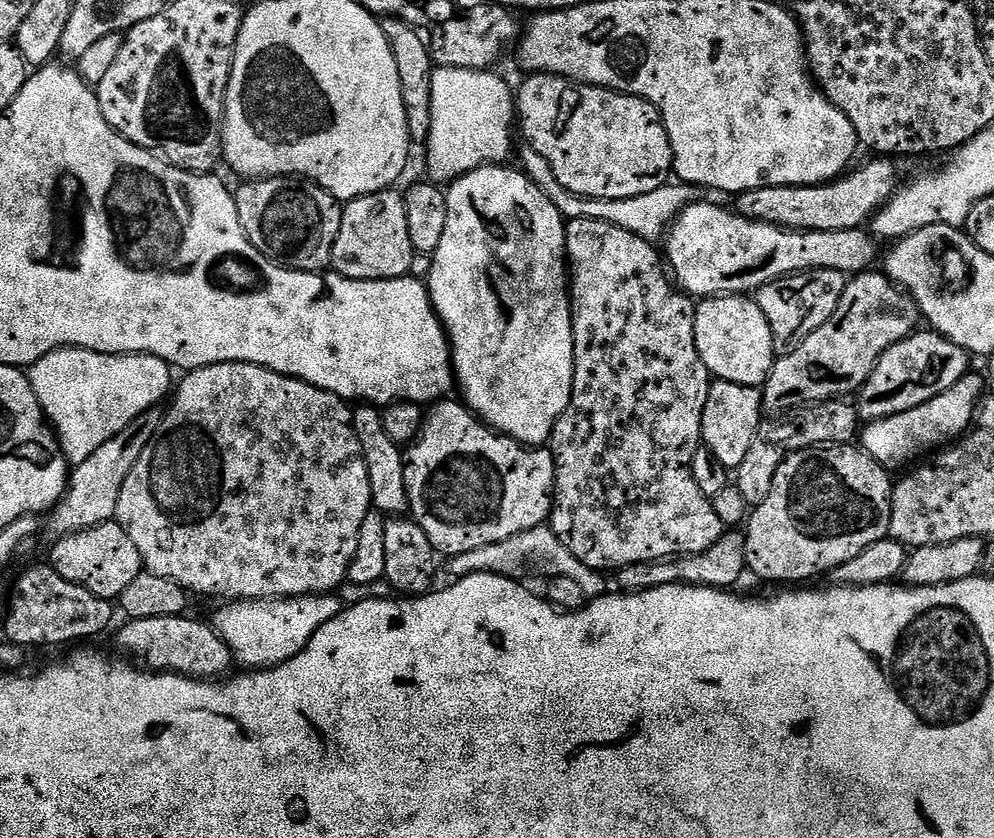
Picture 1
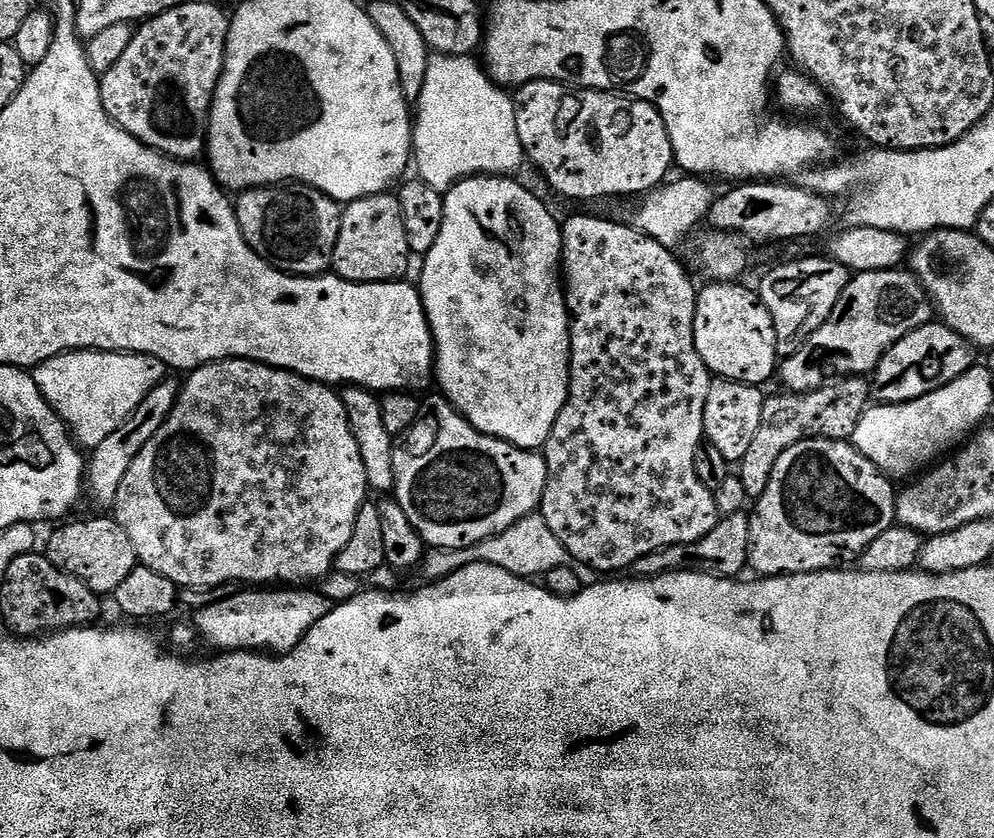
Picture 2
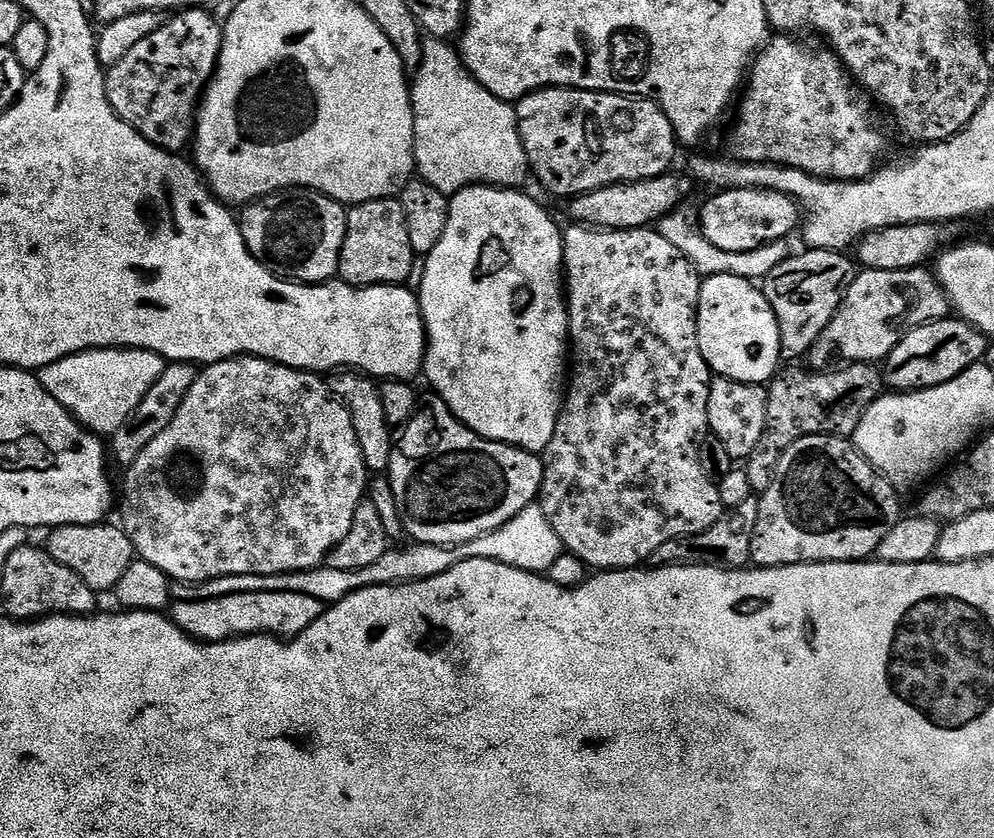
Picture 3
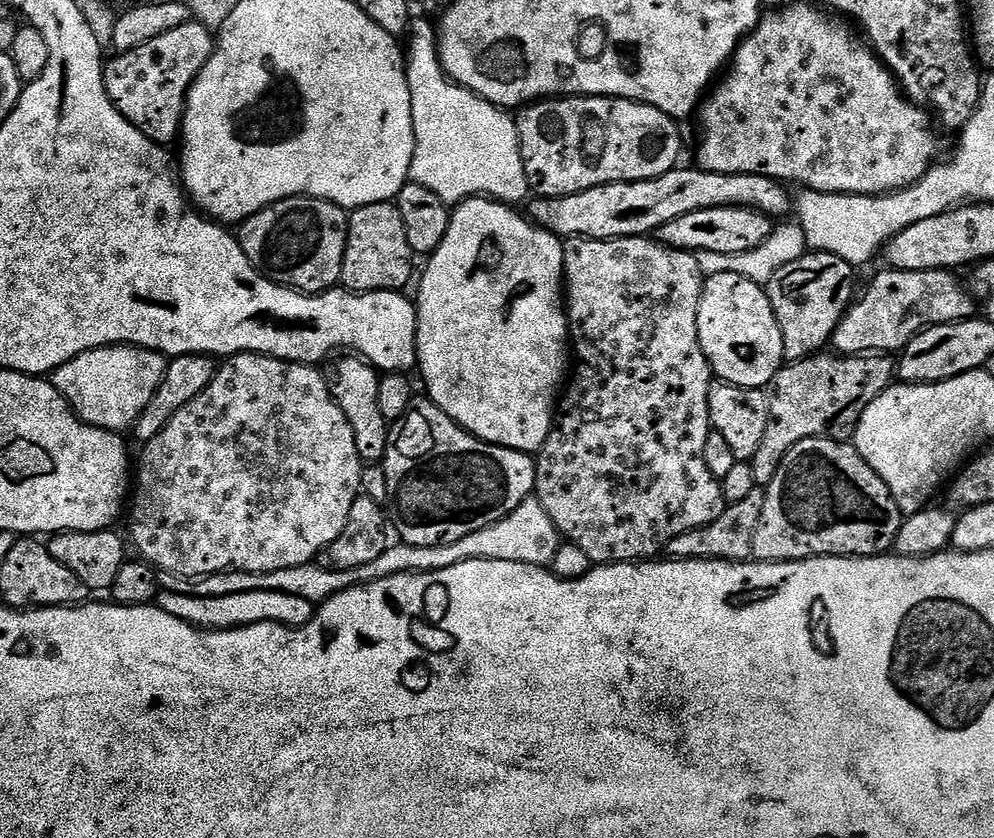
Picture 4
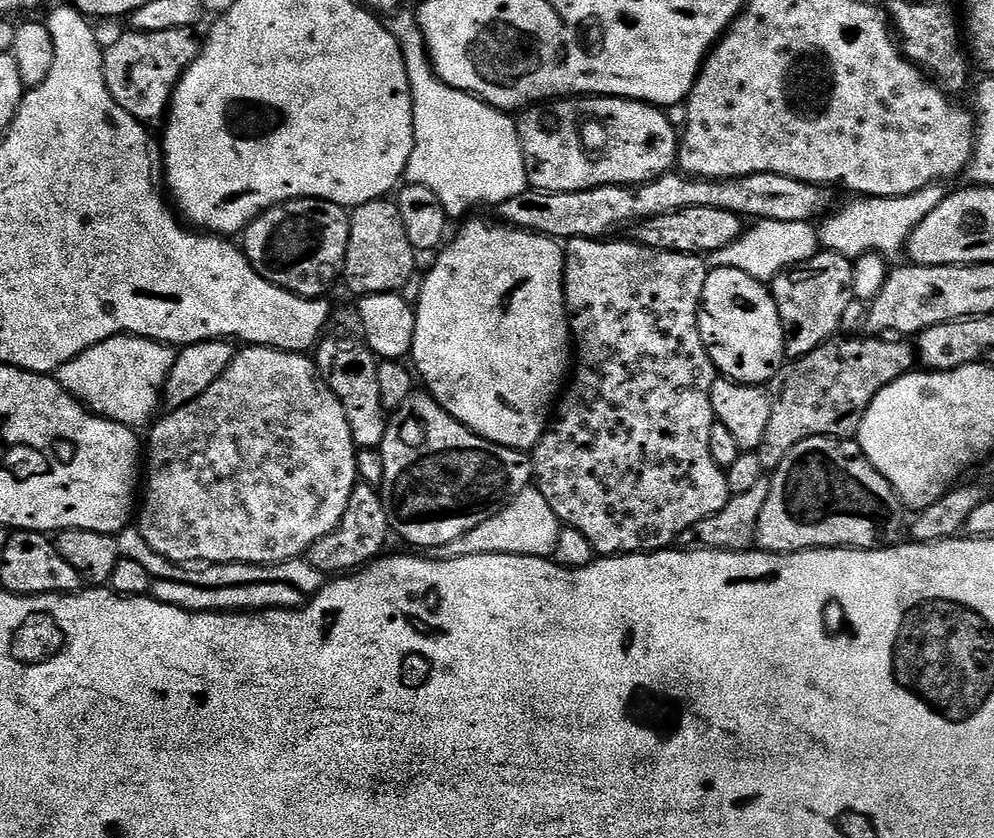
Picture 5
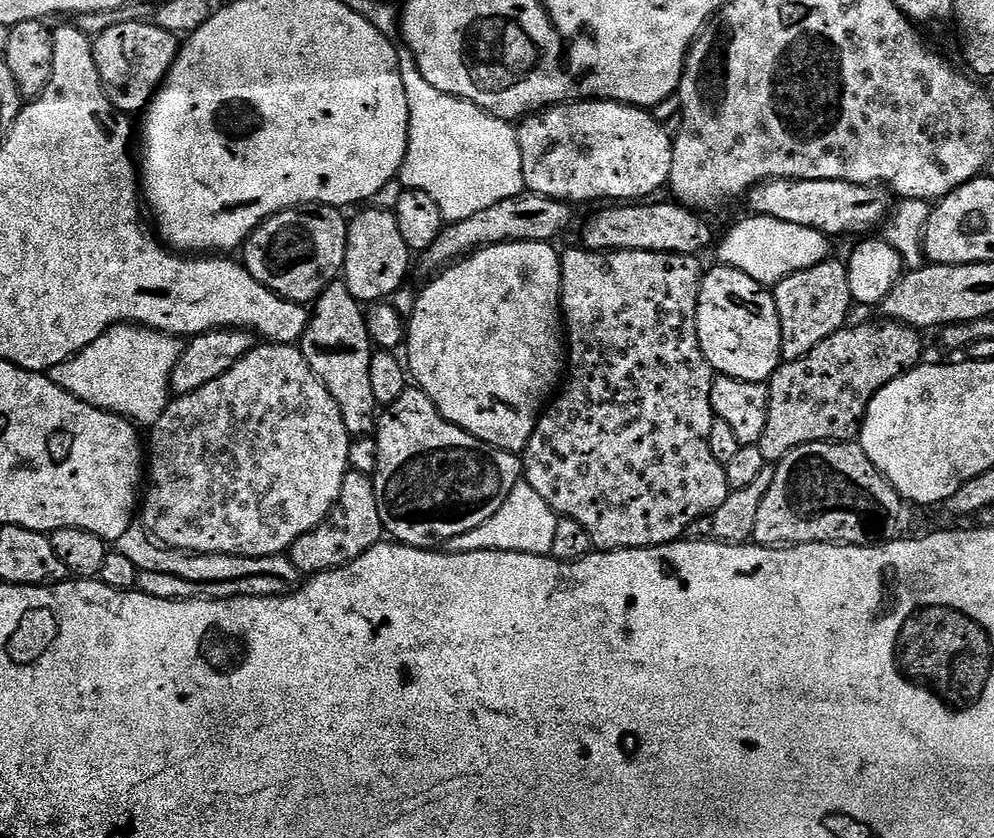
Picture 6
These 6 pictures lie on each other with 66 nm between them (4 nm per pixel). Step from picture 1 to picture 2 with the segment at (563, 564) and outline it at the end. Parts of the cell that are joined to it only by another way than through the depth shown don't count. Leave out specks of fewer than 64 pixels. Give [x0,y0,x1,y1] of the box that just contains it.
[418,514,570,582]

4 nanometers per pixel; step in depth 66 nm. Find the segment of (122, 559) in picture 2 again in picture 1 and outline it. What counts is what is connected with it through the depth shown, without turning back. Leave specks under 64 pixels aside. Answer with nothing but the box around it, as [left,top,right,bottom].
[50,522,142,601]

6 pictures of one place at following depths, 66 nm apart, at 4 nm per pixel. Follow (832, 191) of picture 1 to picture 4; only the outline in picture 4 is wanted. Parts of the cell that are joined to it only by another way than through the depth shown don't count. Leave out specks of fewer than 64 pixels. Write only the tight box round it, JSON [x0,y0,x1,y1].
[658,204,774,254]

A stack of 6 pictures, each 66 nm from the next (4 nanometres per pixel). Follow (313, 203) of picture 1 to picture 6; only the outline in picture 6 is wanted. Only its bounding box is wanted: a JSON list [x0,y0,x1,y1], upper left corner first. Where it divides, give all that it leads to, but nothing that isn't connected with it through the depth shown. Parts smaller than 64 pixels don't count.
[242,204,349,305]

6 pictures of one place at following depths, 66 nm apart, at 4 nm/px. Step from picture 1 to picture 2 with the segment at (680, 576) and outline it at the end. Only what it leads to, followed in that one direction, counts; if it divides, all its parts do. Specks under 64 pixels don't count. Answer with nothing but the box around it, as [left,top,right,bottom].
[630,511,751,580]

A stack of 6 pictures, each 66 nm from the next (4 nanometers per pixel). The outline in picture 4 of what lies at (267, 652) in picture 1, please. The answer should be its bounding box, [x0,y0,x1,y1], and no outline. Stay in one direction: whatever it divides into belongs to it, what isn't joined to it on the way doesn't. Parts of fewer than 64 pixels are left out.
[158,590,314,628]

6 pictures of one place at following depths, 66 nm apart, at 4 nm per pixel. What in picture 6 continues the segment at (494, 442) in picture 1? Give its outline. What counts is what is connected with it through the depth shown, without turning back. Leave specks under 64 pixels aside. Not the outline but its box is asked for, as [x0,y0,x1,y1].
[374,386,522,550]

